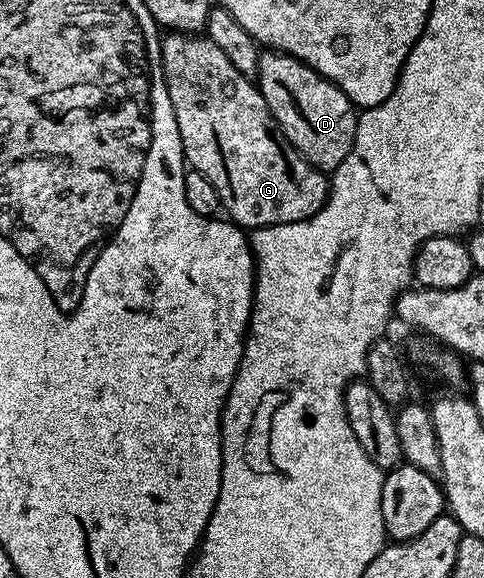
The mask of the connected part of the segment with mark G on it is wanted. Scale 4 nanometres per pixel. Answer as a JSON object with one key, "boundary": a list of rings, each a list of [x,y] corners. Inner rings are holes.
{"boundary":[[[186,33],[167,34],[162,40],[162,68],[164,69],[164,77],[168,85],[168,97],[172,97],[172,113],[176,113],[176,125],[180,133],[185,162],[193,170],[198,171],[204,177],[208,177],[208,181],[212,181],[212,185],[222,202],[222,211],[228,216],[229,222],[236,223],[243,229],[284,225],[292,221],[304,221],[308,217],[312,217],[325,205],[326,198],[330,196],[330,185],[327,176],[319,171],[317,167],[312,166],[307,159],[303,158],[297,160],[298,167],[290,167],[290,159],[286,156],[287,148],[284,146],[283,140],[276,134],[274,114],[268,109],[261,91],[258,90],[257,86],[247,76],[239,73],[236,65],[232,65],[232,61],[228,61],[228,57],[224,57],[224,52],[211,39],[191,37]]]}

